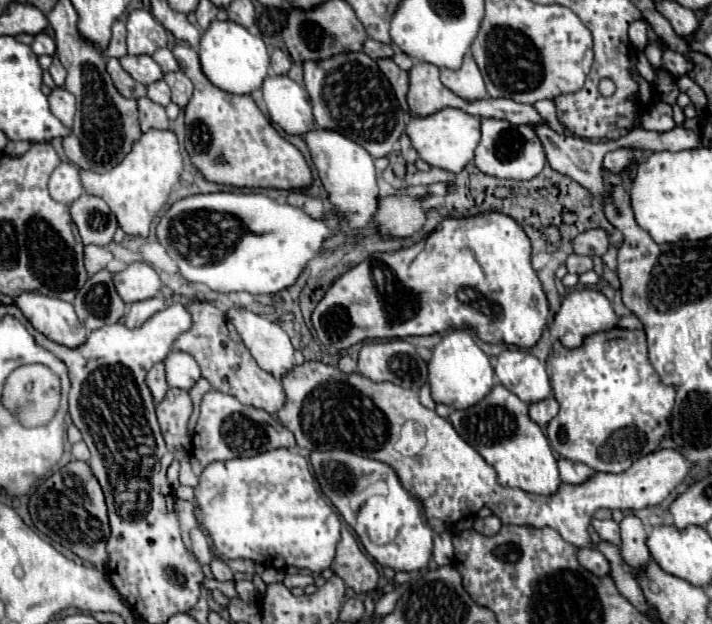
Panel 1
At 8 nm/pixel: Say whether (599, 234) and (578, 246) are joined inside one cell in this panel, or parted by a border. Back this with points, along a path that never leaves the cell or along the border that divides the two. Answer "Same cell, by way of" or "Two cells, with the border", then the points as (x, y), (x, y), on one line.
Same cell, by way of (586, 239)

